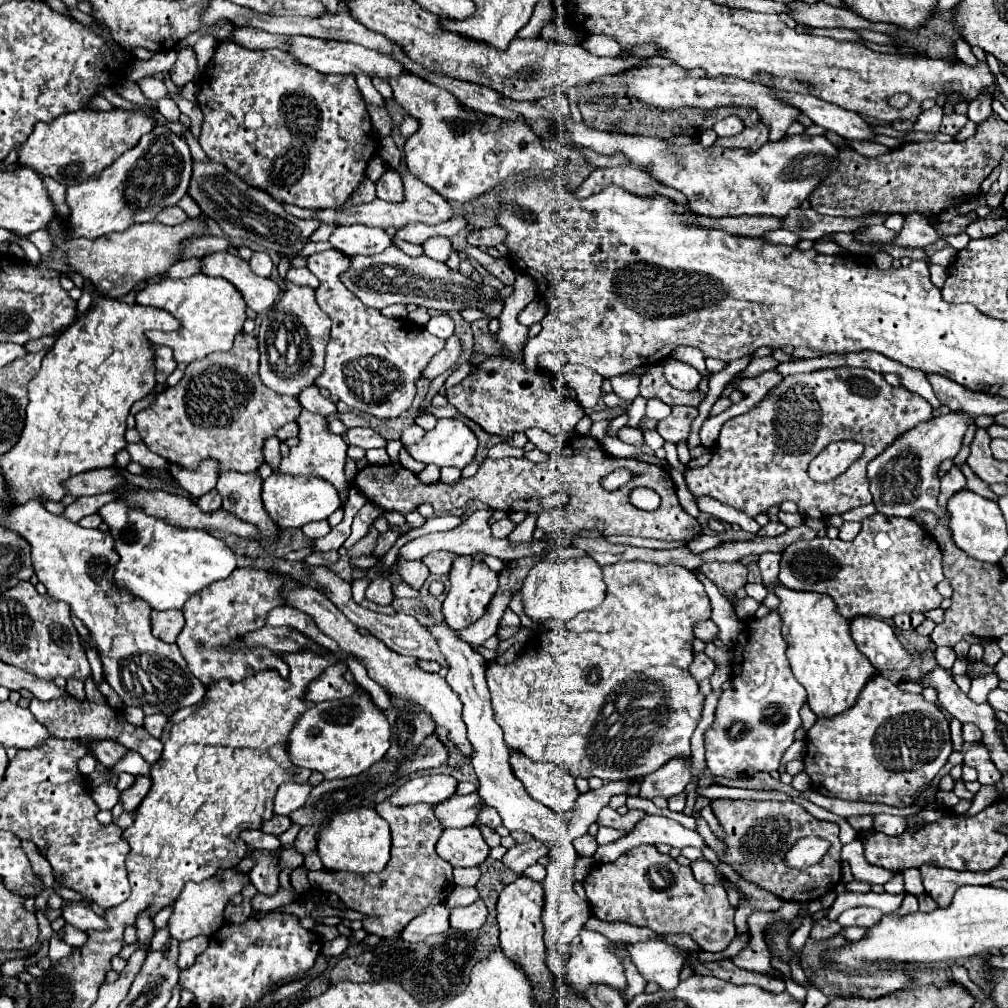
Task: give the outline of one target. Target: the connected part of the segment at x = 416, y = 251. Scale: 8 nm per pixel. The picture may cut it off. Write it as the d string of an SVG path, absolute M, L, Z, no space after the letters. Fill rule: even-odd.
M392 238L392 244L396 244L396 246L398 246L404 254L408 254L408 256L422 256L422 254L424 254L420 246L416 246L416 244L408 244L408 242L402 242L402 240L398 240L398 238Z

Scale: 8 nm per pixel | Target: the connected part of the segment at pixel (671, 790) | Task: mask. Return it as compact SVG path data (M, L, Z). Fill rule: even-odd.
M676 756L666 762L660 770L648 774L642 780L640 796L654 798L654 796L676 796L680 794L692 780L692 756Z

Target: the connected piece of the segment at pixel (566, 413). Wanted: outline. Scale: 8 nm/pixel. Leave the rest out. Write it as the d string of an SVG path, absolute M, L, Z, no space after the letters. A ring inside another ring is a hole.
M506 356L488 358L482 364L478 364L476 374L466 376L460 384L446 390L446 398L448 398L450 404L454 404L458 408L460 414L464 414L470 420L474 420L476 424L480 424L486 432L500 434L500 436L510 436L514 432L524 432L528 428L540 428L540 430L546 430L554 436L560 436L560 434L574 432L578 420L584 416L582 406L570 396L566 380L560 374L544 372L544 370L538 370L538 372L530 374L524 368L524 364L516 364Z

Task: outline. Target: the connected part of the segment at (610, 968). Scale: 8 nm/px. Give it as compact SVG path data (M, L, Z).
M580 930L580 934L570 942L570 958L566 972L568 992L576 998L586 998L586 992L592 986L610 986L624 994L626 990L626 970L620 956L614 952L614 942L598 932Z

